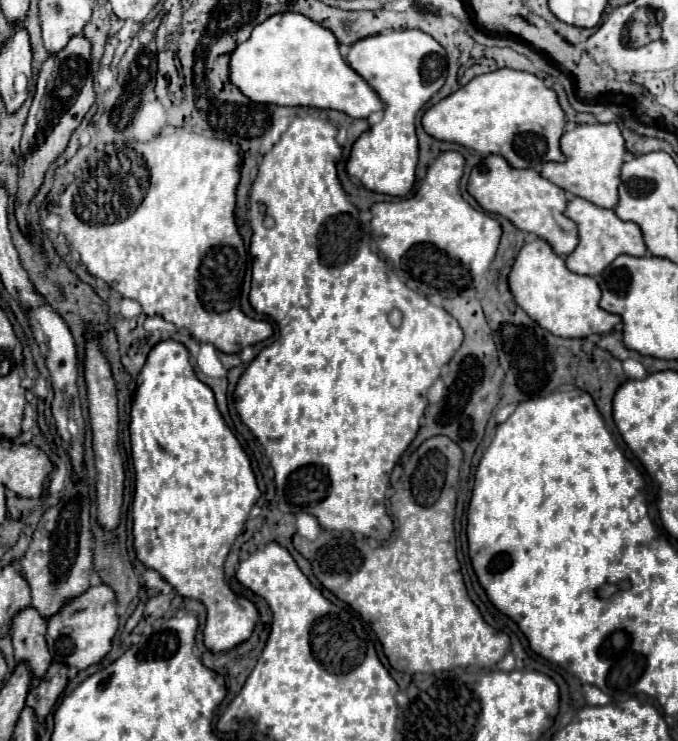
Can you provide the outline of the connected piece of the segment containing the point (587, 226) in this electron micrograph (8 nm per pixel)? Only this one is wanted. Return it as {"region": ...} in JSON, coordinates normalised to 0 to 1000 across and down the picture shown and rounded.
{"region":[[[847,265],[838,270],[832,289],[841,297],[847,297],[853,305],[853,332],[847,335],[847,340],[841,340],[835,345],[835,362],[841,362],[850,370],[879,372],[914,343],[926,343],[926,345],[950,345],[953,343],[953,329],[947,324],[947,313],[944,313],[941,302],[914,297],[906,289],[906,283],[876,278],[873,273]]]}

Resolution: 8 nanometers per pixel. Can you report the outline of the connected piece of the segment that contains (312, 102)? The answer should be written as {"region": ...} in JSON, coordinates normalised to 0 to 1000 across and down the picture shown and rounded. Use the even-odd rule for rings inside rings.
{"region":[[[404,19],[386,32],[381,32],[369,51],[348,62],[339,73],[339,111],[372,138],[381,140],[407,140],[407,143],[460,143],[475,148],[499,148],[513,154],[516,159],[543,159],[546,154],[566,146],[558,127],[510,86],[510,81],[499,70],[496,49],[463,32],[457,24],[445,19]]]}

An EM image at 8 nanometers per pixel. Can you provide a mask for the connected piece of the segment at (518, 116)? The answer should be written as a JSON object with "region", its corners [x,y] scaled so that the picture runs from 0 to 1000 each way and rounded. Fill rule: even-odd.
{"region":[[[737,92],[737,94],[696,105],[687,116],[667,124],[655,135],[649,135],[643,143],[631,146],[622,157],[622,170],[628,181],[634,181],[643,189],[673,192],[678,197],[687,197],[711,208],[735,208],[746,213],[755,227],[785,227],[785,229],[796,229],[802,219],[832,216],[823,197],[823,189],[832,181],[832,167],[835,167],[835,157],[823,140],[820,124],[808,119],[799,111],[799,105],[782,97],[767,97],[755,92]]]}

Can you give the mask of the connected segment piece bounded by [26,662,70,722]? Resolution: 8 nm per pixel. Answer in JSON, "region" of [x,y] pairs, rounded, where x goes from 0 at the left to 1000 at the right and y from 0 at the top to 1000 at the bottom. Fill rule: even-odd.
{"region":[[[77,893],[71,907],[65,910],[65,915],[59,918],[59,923],[44,931],[44,937],[38,942],[38,953],[50,955],[53,969],[59,974],[65,974],[68,964],[77,958],[86,939],[94,934],[94,928],[100,923],[100,907],[103,907],[100,896]]]}

